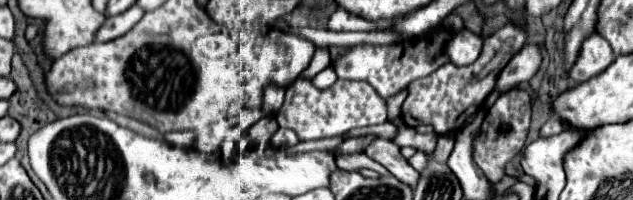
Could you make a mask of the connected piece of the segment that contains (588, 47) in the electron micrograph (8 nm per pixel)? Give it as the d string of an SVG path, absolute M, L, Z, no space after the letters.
M594 33L592 37L588 37L584 41L582 53L570 71L572 85L590 81L592 77L606 71L612 65L612 61L614 61L612 47L606 43L606 39L602 39L598 33Z

